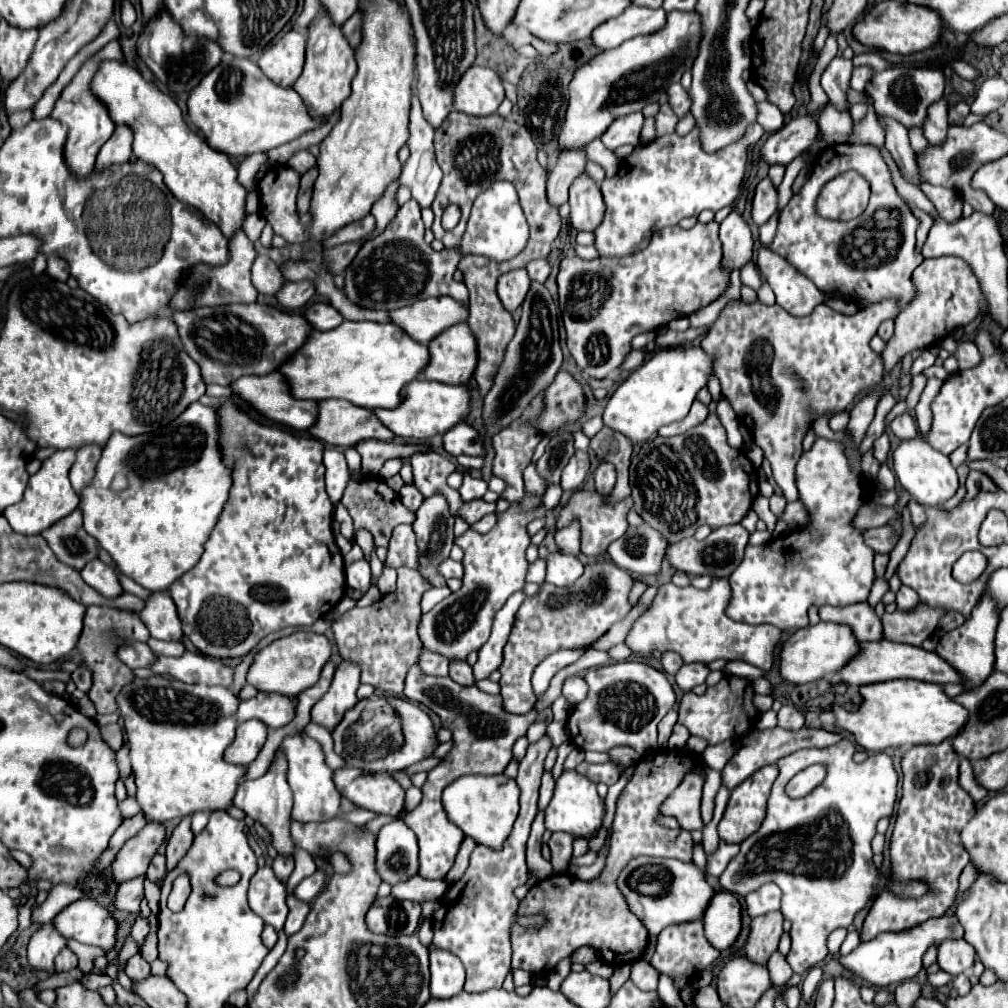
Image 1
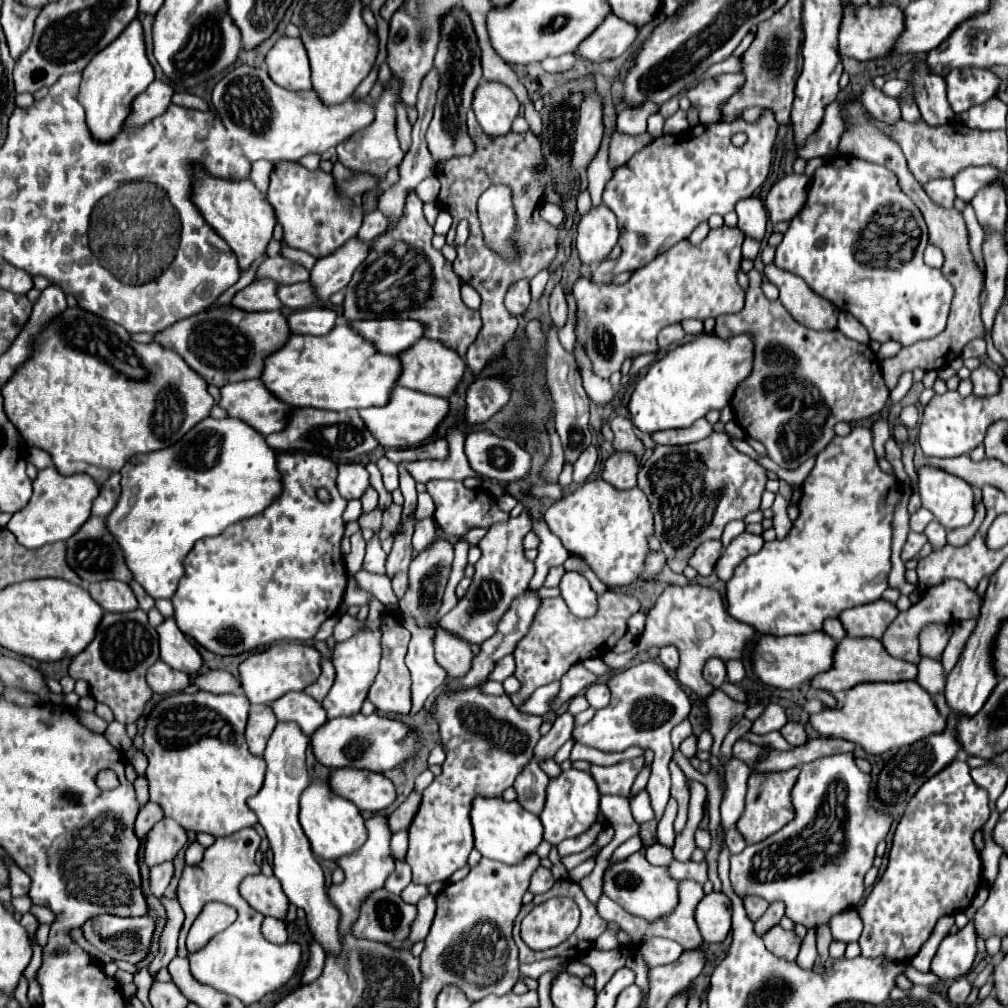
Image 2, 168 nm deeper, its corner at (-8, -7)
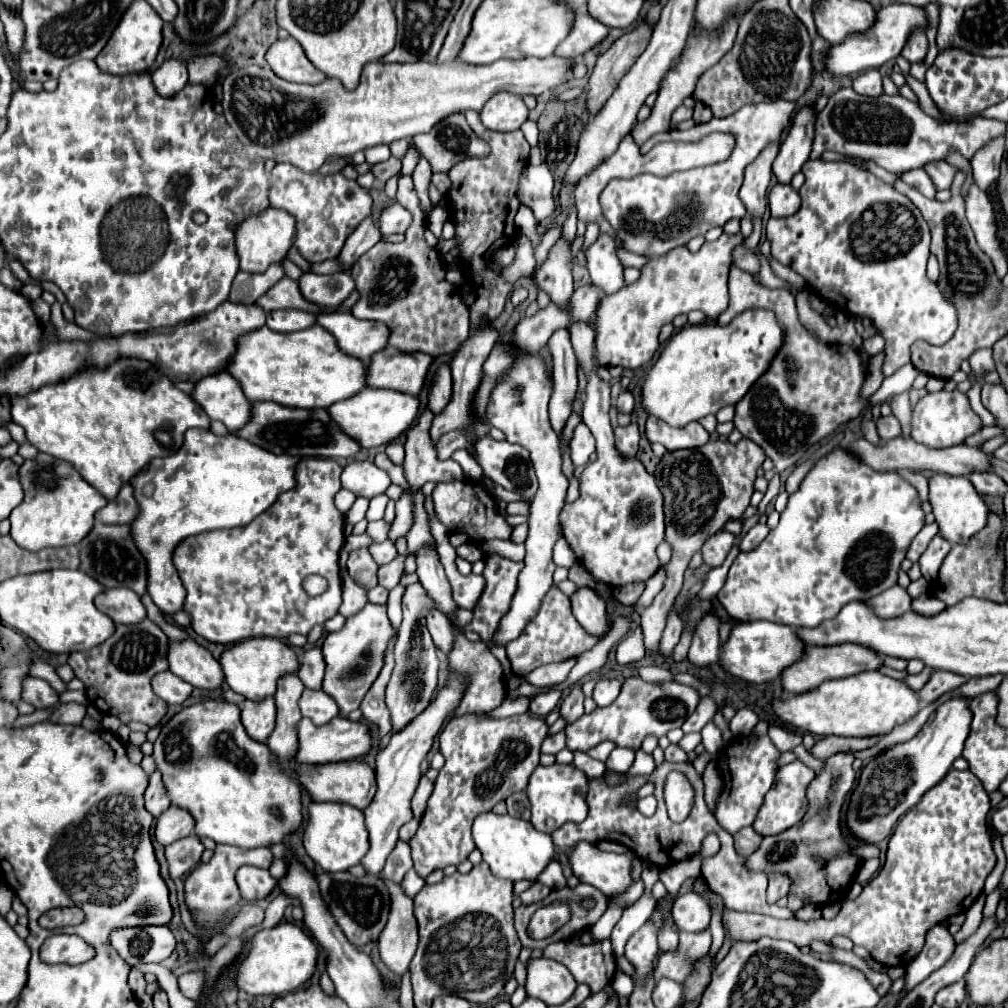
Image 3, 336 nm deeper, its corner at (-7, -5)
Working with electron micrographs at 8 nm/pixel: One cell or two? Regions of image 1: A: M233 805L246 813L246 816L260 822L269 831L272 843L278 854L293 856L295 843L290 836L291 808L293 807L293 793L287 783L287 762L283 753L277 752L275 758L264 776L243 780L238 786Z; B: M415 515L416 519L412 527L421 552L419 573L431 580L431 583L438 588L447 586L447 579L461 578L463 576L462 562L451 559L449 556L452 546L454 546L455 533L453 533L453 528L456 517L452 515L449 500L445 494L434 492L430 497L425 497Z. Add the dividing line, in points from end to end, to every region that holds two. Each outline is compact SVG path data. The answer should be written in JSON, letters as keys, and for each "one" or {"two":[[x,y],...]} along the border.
{"A":"one","B":{"two":[[449,556],[436,567],[436,571],[446,580]]}}

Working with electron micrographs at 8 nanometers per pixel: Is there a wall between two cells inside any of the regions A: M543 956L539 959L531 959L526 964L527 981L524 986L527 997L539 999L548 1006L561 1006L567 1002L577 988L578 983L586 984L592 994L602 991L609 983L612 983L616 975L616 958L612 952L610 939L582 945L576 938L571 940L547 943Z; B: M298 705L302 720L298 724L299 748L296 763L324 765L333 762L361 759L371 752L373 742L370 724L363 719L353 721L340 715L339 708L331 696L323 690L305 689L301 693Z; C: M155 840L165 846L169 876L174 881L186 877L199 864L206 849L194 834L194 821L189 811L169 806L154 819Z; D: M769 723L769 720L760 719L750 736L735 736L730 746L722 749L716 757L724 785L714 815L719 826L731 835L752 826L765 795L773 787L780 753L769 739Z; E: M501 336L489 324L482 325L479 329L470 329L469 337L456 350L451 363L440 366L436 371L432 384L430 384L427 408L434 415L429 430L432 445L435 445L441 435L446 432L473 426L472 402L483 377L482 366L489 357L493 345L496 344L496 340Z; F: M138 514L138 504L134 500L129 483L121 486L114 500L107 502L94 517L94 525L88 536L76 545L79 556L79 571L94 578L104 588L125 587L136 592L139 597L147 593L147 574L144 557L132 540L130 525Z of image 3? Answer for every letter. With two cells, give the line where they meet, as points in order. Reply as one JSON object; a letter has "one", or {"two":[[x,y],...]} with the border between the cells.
{"A":{"two":[[542,957],[549,957],[559,961],[577,983]]},"B":{"two":[[339,715],[335,715],[328,722],[320,725],[315,724],[309,718],[302,717]]},"C":{"two":[[193,833],[191,832],[165,847]]},"D":"one","E":{"two":[[449,365],[452,379],[452,394],[444,408],[434,416]]},"F":{"two":[[94,521],[127,523],[129,525]]}}

